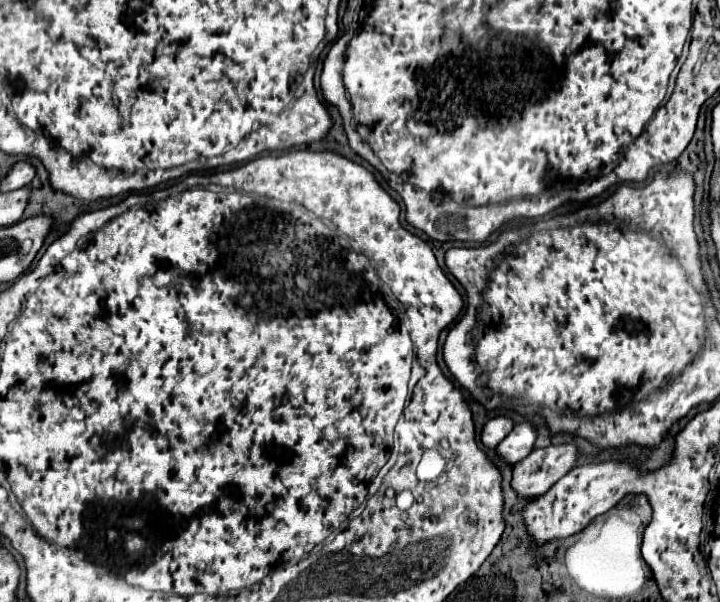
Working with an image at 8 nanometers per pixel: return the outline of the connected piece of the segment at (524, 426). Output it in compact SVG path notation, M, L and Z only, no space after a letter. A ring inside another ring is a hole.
M526 420L526 422L520 422L518 426L514 426L514 430L498 444L496 450L504 460L508 460L510 464L516 464L534 450L536 438L538 438L536 424Z

